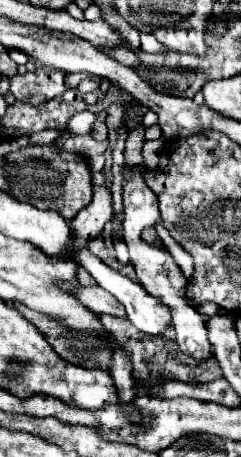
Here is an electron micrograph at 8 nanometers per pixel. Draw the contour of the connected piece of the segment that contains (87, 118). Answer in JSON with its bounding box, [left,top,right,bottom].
[68,111,96,134]

